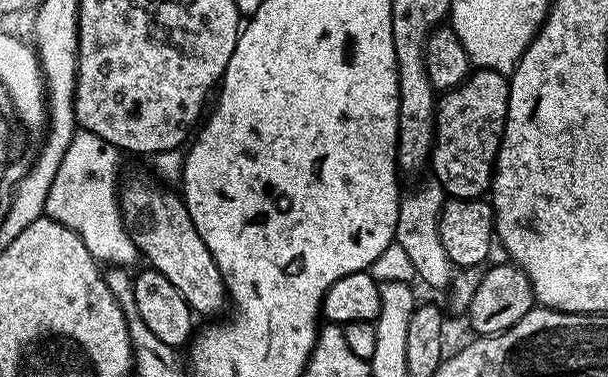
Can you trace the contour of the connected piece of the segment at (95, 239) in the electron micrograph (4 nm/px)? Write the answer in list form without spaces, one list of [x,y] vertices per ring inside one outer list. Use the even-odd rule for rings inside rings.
[[[77,129],[68,140],[68,147],[58,164],[58,172],[54,172],[54,180],[49,183],[50,192],[42,199],[42,210],[47,217],[58,220],[70,232],[74,232],[86,244],[86,252],[94,256],[97,262],[112,266],[132,266],[138,259],[138,251],[134,240],[128,235],[121,214],[121,199],[118,197],[116,173],[120,170],[121,151],[111,146],[102,136],[94,136],[94,132]]]

